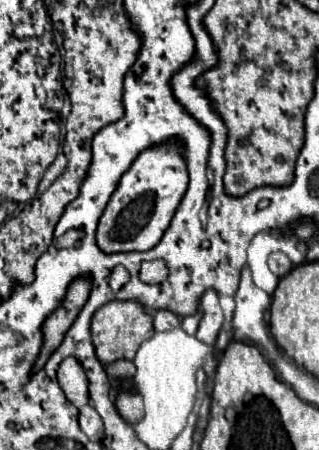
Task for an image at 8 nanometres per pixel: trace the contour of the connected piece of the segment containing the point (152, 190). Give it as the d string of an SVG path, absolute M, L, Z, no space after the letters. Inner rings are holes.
M177 142L147 148L137 156L131 168L121 176L115 192L97 226L97 246L105 254L115 252L141 252L151 250L163 238L185 190L187 190L187 164L183 148Z

